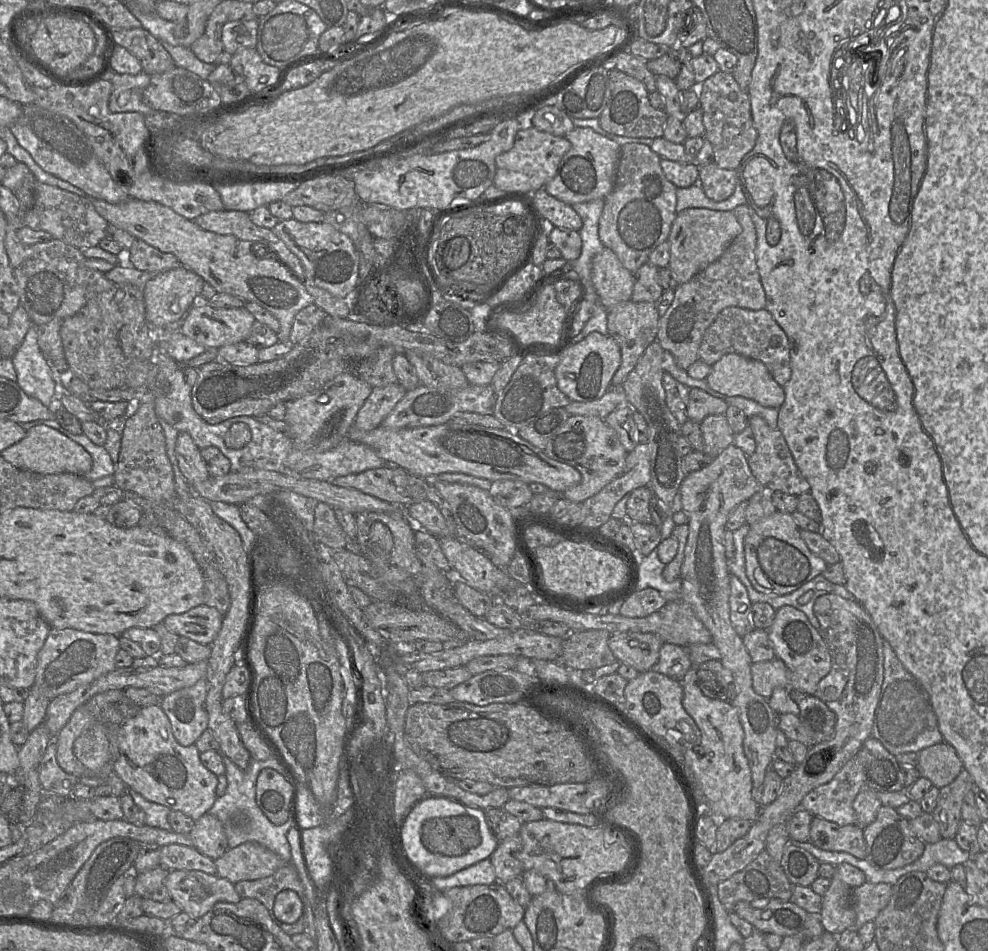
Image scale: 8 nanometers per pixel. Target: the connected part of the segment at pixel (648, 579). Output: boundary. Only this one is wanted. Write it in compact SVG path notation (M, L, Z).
M656 548L647 556L640 557L637 590L654 588L660 593L665 593L666 598L677 598L681 580L678 578L675 581L667 582L662 576L664 567L665 564L659 560Z

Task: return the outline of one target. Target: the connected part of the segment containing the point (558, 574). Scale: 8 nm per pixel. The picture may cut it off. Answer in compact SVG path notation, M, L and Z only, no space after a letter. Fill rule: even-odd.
M561 540L554 546L540 546L535 556L541 568L542 586L557 597L581 601L610 594L625 586L627 567L618 557L594 548L587 542Z

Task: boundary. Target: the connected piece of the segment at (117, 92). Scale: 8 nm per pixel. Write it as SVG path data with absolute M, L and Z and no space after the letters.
M110 71L103 79L112 84L108 107L113 113L139 112L143 115L153 109L143 101L143 91L150 83L150 76L141 71L136 75L118 74Z

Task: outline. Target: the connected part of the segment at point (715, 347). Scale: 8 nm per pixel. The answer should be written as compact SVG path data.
M727 307L718 314L703 335L699 347L699 359L712 366L729 353L761 361L774 380L781 386L784 386L791 378L788 337L766 309L750 310L740 307Z

